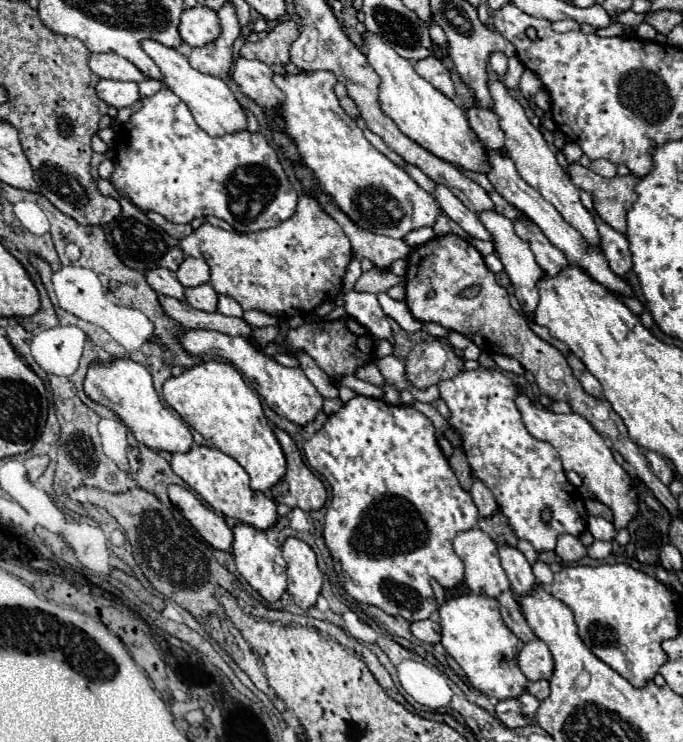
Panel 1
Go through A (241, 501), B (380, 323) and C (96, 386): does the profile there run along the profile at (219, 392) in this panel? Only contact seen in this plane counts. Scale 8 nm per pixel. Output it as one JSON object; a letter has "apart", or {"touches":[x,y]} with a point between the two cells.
{"A":{"touches":[240,465]},"B":"apart","C":{"touches":[174,412]}}

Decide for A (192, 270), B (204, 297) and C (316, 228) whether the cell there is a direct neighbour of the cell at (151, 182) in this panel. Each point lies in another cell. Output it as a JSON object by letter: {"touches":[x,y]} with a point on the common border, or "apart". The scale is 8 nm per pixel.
{"A":"apart","B":"apart","C":{"touches":[270,227]}}

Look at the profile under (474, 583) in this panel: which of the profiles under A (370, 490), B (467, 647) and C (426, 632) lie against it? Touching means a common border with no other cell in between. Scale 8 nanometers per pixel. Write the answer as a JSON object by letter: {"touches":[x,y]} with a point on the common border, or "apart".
{"A":{"touches":[456,553]},"B":{"touches":[484,595]},"C":"apart"}

